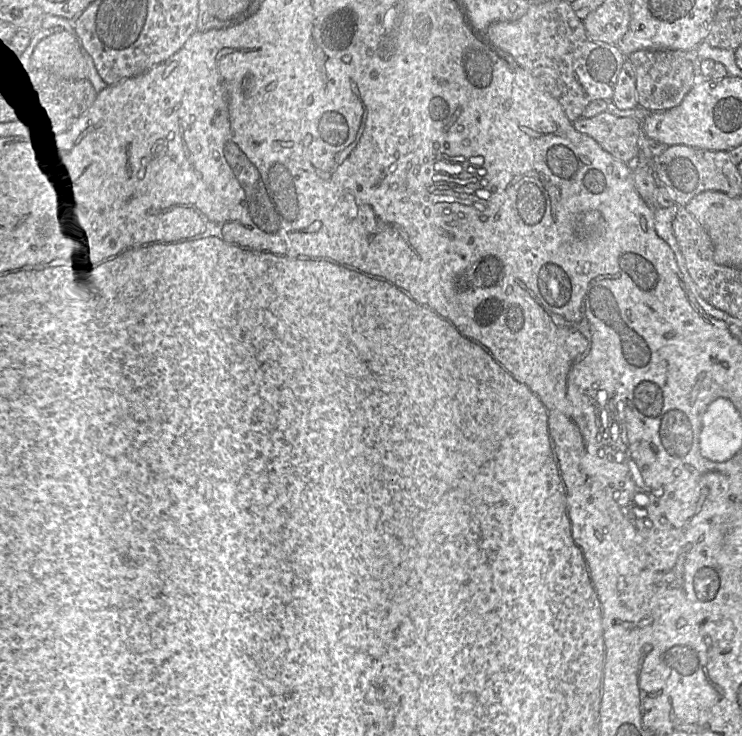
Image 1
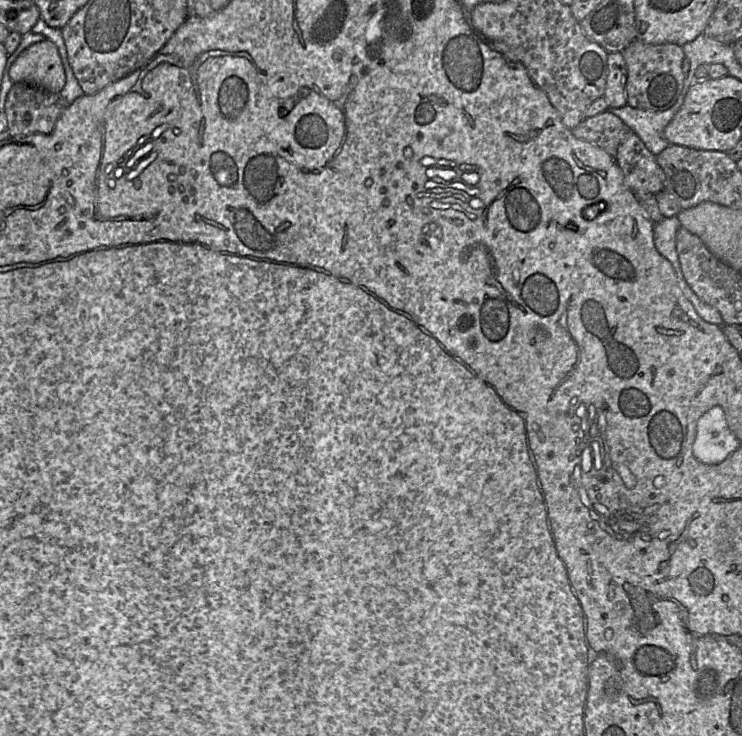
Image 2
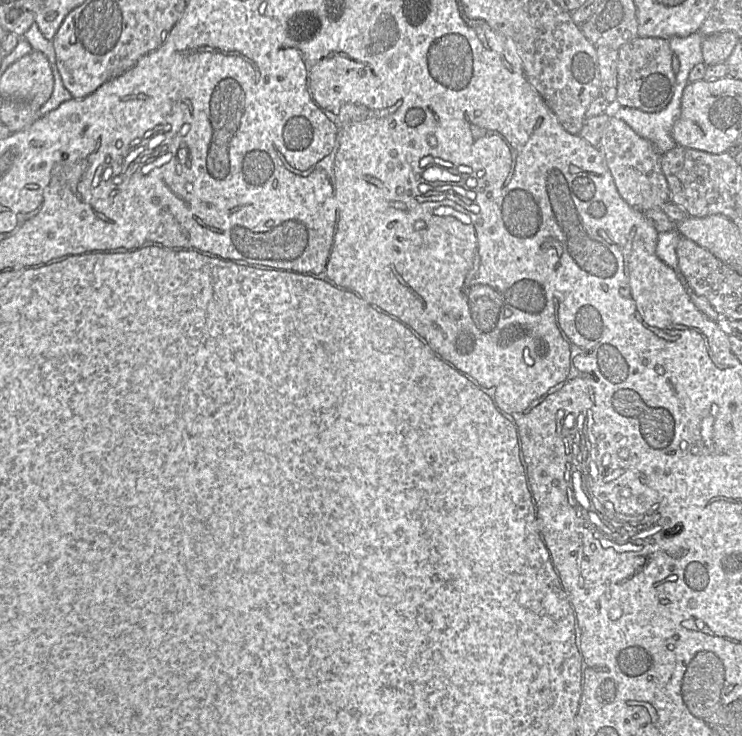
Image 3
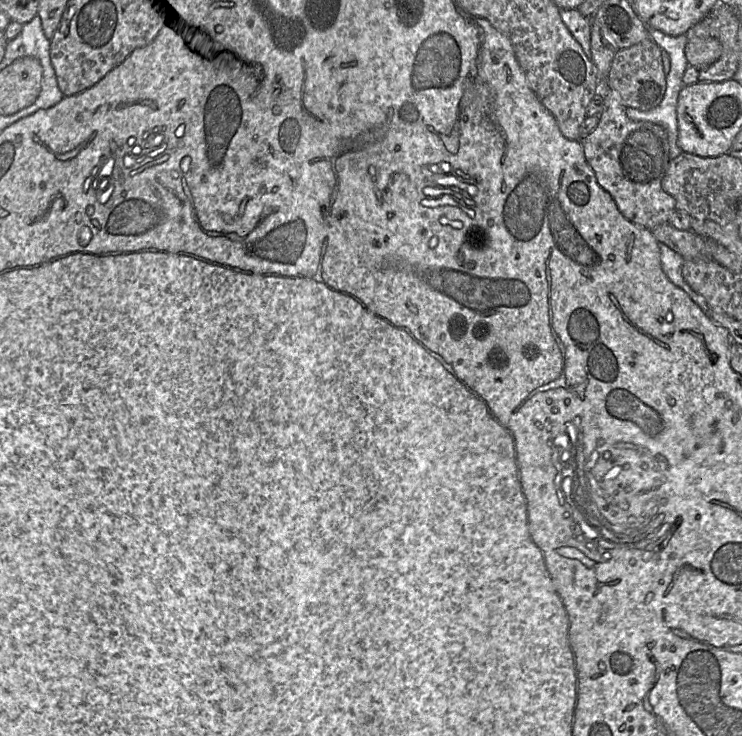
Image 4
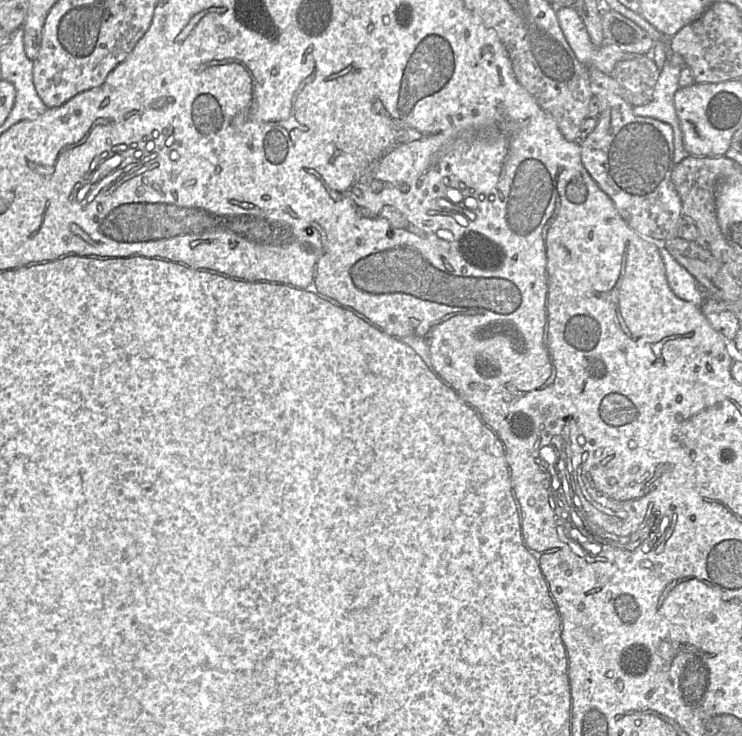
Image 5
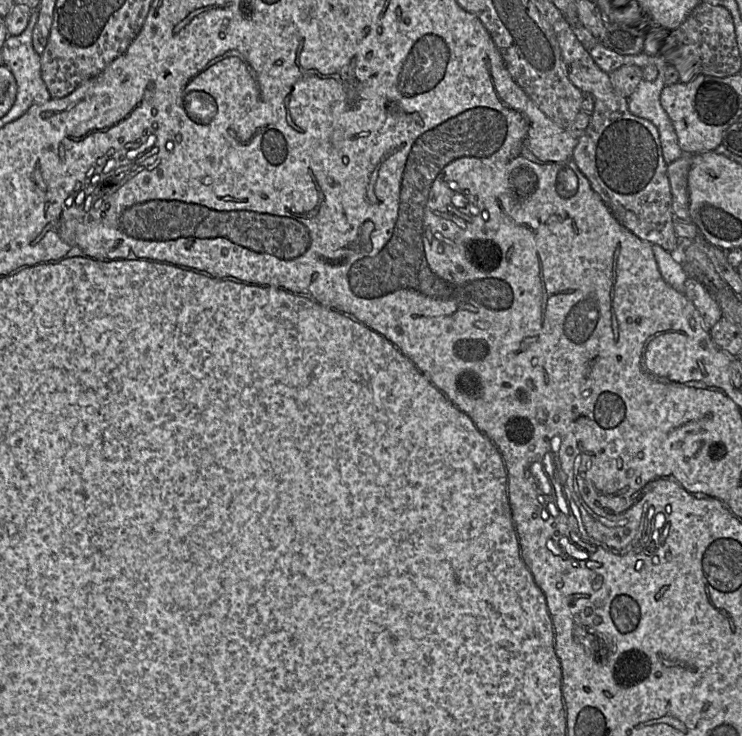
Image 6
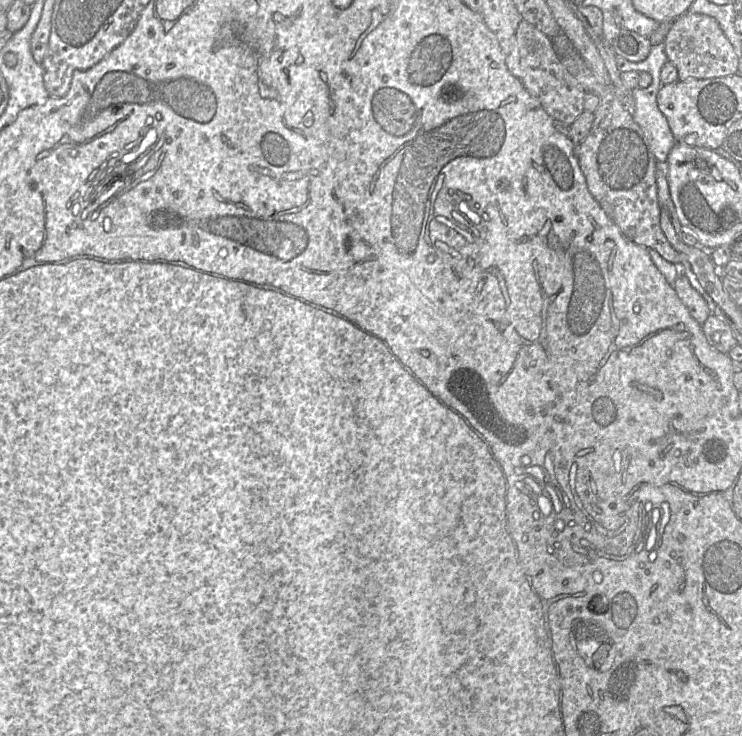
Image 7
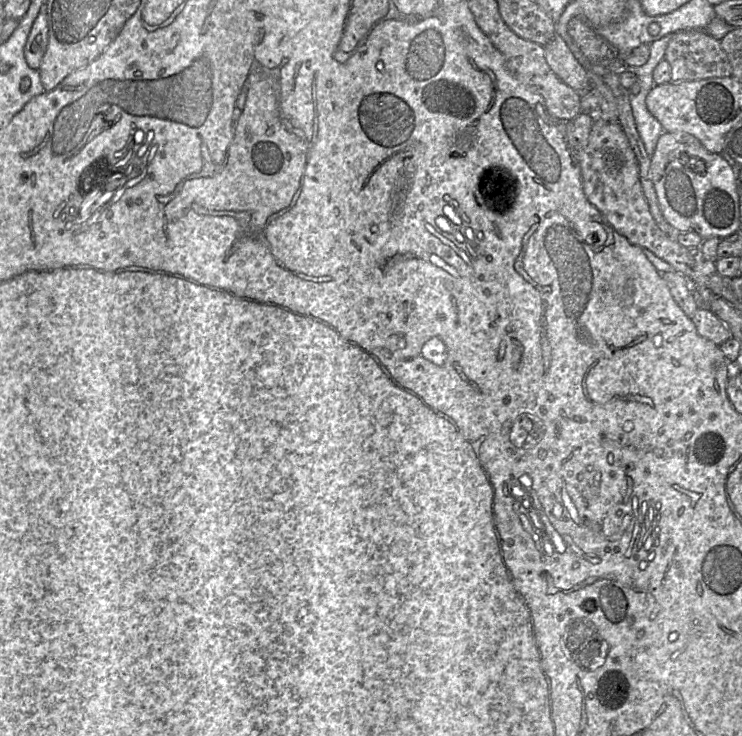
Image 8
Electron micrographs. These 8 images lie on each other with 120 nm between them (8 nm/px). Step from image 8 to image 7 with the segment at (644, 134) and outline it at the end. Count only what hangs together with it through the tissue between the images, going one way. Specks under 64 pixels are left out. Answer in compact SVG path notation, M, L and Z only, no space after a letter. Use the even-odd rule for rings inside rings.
M654 80L647 88L635 89L632 93L634 121L647 137L655 159L664 163L676 141L667 119L658 108L657 94L661 86L662 83L658 84L658 81Z

